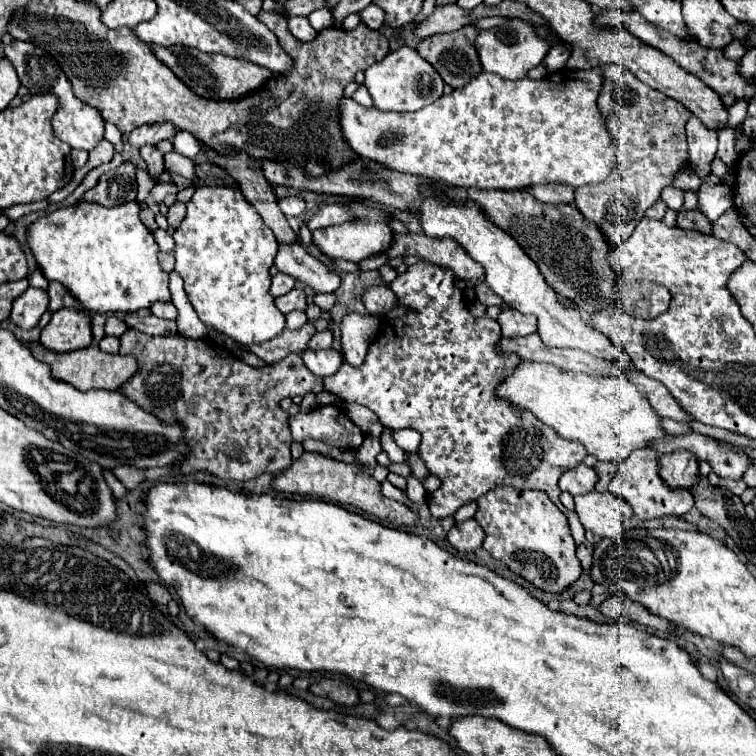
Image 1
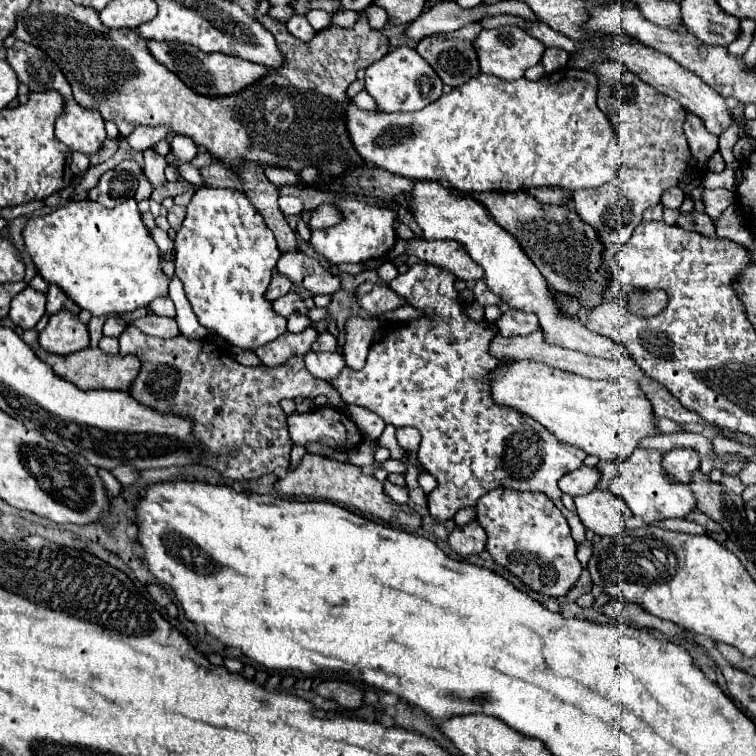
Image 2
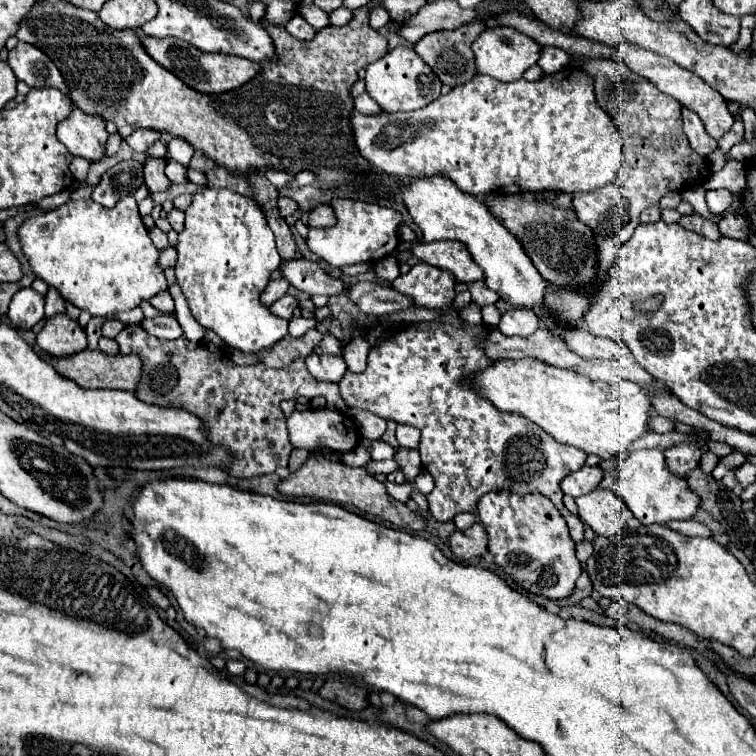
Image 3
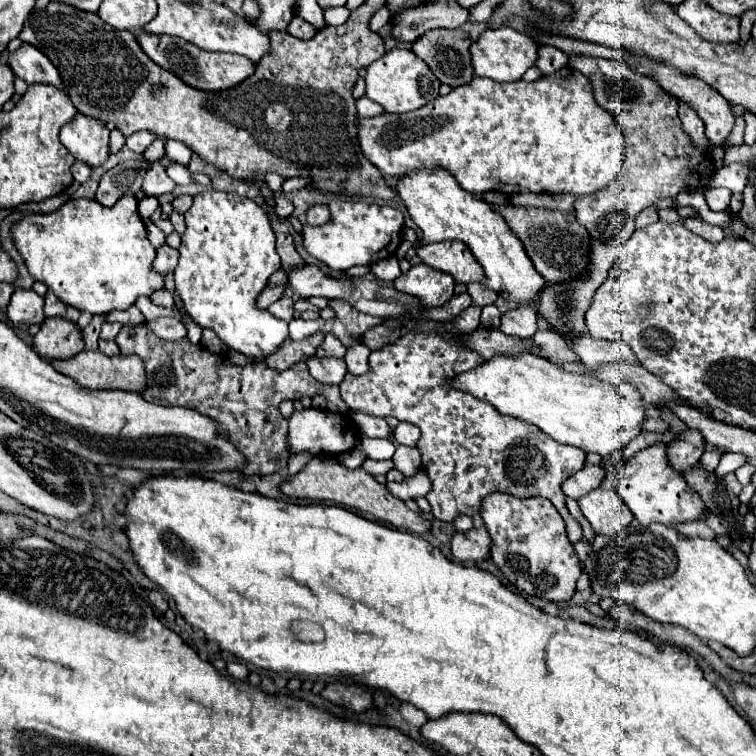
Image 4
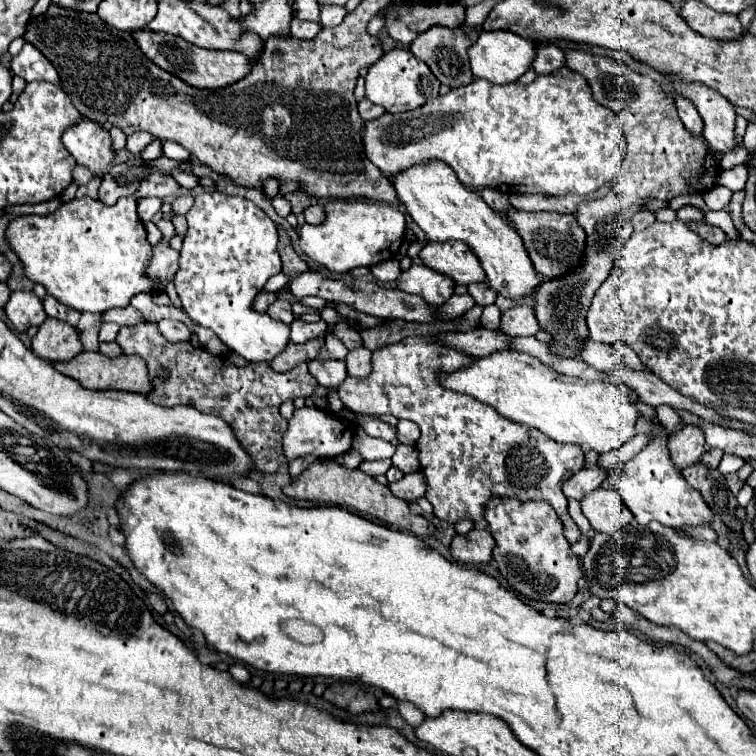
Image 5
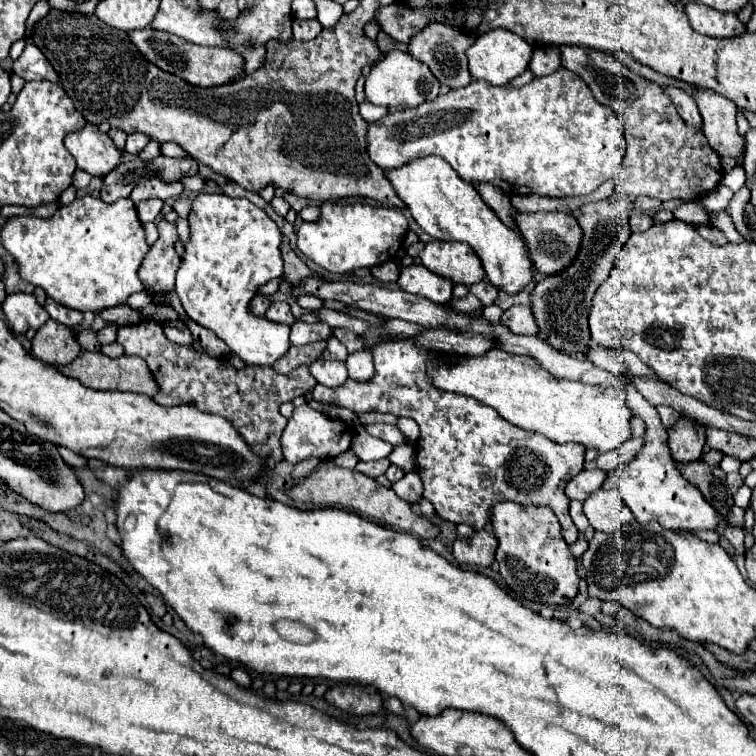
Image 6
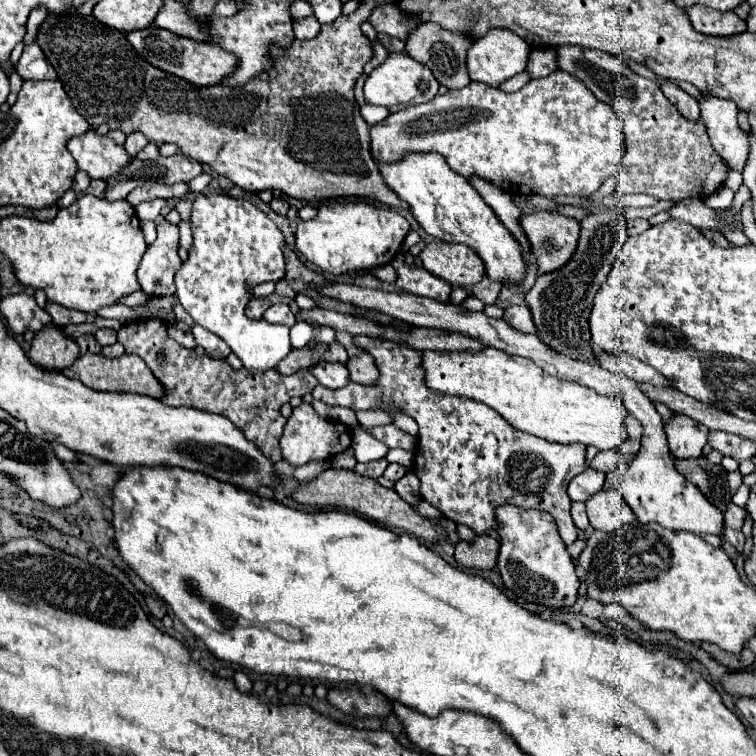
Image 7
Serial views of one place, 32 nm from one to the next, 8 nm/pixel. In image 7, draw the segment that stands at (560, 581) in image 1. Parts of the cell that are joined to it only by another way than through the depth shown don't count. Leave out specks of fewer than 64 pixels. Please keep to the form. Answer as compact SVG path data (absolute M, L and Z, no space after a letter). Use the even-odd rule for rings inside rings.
M516 506L496 508L496 520L500 524L500 550L498 550L498 570L502 574L504 586L520 600L562 608L572 606L578 596L580 580L576 576L576 566L566 550L566 544L556 532L556 522L548 512L536 508L524 510Z

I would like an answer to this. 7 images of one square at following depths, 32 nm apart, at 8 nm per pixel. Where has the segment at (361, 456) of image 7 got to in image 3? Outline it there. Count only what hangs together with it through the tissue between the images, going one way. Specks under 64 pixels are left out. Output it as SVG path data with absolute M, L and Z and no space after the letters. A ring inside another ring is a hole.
M362 440L362 444L370 450L372 460L388 460L388 458L394 456L392 446L388 446L388 444L382 442L382 440Z

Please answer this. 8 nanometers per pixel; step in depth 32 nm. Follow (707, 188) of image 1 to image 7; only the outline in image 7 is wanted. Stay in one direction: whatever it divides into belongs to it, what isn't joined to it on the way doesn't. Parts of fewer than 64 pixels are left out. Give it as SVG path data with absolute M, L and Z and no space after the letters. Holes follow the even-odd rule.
M724 186L724 188L720 188L720 192L716 192L716 196L704 198L704 202L706 202L712 210L726 210L726 208L730 206L732 198L734 198L734 192Z

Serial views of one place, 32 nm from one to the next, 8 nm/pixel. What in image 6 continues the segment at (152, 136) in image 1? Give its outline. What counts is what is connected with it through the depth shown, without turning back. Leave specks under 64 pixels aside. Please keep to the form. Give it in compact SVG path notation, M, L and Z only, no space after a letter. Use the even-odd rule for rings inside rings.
M134 132L128 136L128 142L126 142L126 150L130 154L138 154L146 144L150 142L150 136L144 136L142 132Z

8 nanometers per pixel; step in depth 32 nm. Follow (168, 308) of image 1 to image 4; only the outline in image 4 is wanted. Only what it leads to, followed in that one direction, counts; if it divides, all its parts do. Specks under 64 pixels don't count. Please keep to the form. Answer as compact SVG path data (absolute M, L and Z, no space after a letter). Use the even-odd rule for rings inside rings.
M158 290L150 296L150 300L156 304L156 306L162 306L162 308L172 308L174 306L174 298L168 290Z

